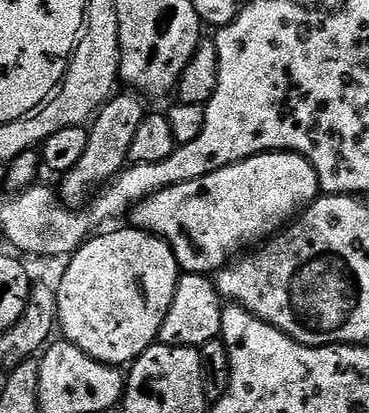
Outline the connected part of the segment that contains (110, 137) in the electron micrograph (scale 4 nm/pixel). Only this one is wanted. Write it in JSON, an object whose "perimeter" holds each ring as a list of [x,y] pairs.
{"perimeter":[[[125,90],[122,96],[120,94],[114,95],[101,105],[89,128],[87,151],[83,153],[83,158],[79,158],[79,163],[71,171],[64,173],[62,180],[65,181],[62,182],[61,188],[59,187],[60,199],[66,205],[84,205],[90,195],[89,188],[100,189],[110,183],[113,177],[126,167],[131,141],[135,138],[135,130],[139,130],[139,126],[147,115],[144,103],[146,104],[146,101],[140,95]]]}

